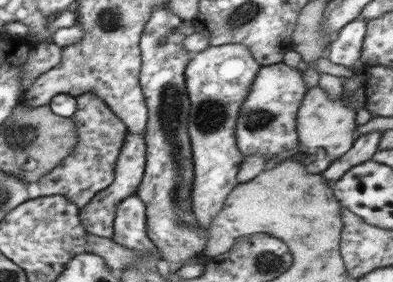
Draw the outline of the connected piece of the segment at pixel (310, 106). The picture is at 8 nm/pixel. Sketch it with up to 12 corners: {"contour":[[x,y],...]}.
{"contour":[[308,89],[297,116],[302,151],[334,161],[353,146],[357,111]]}

